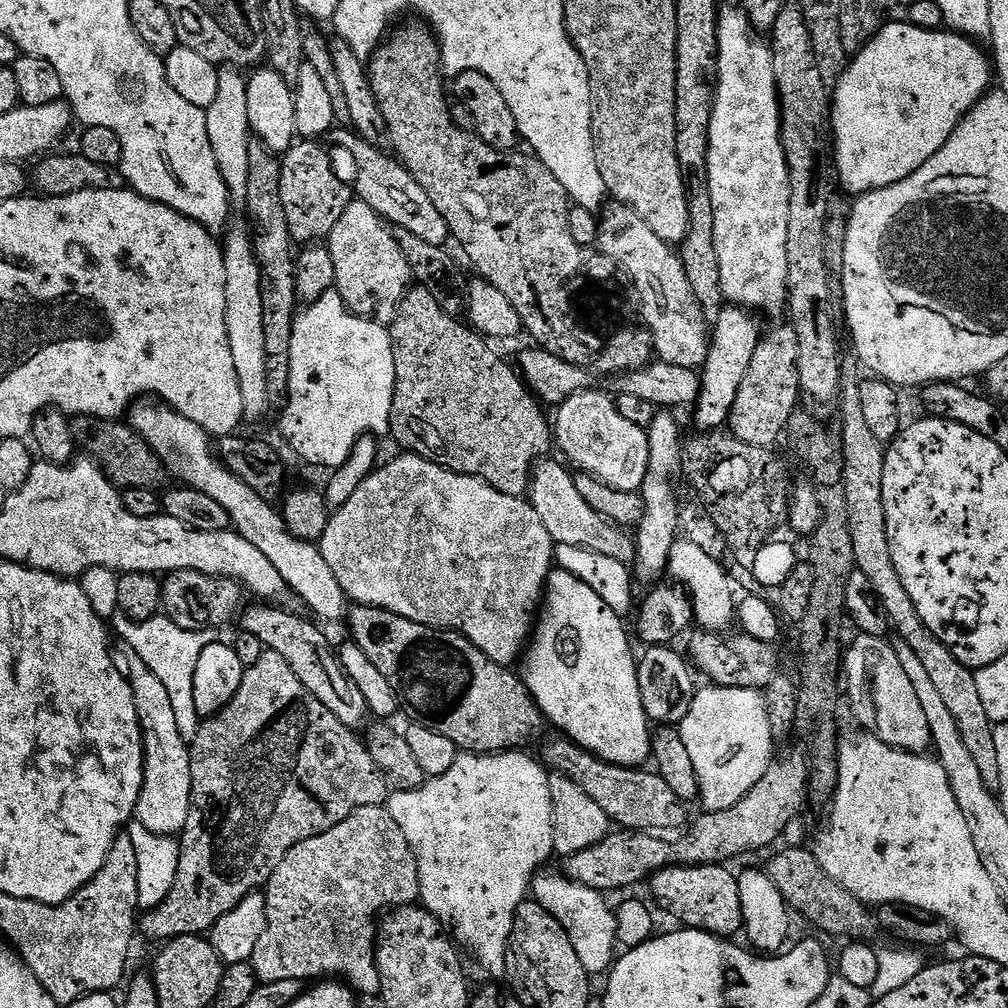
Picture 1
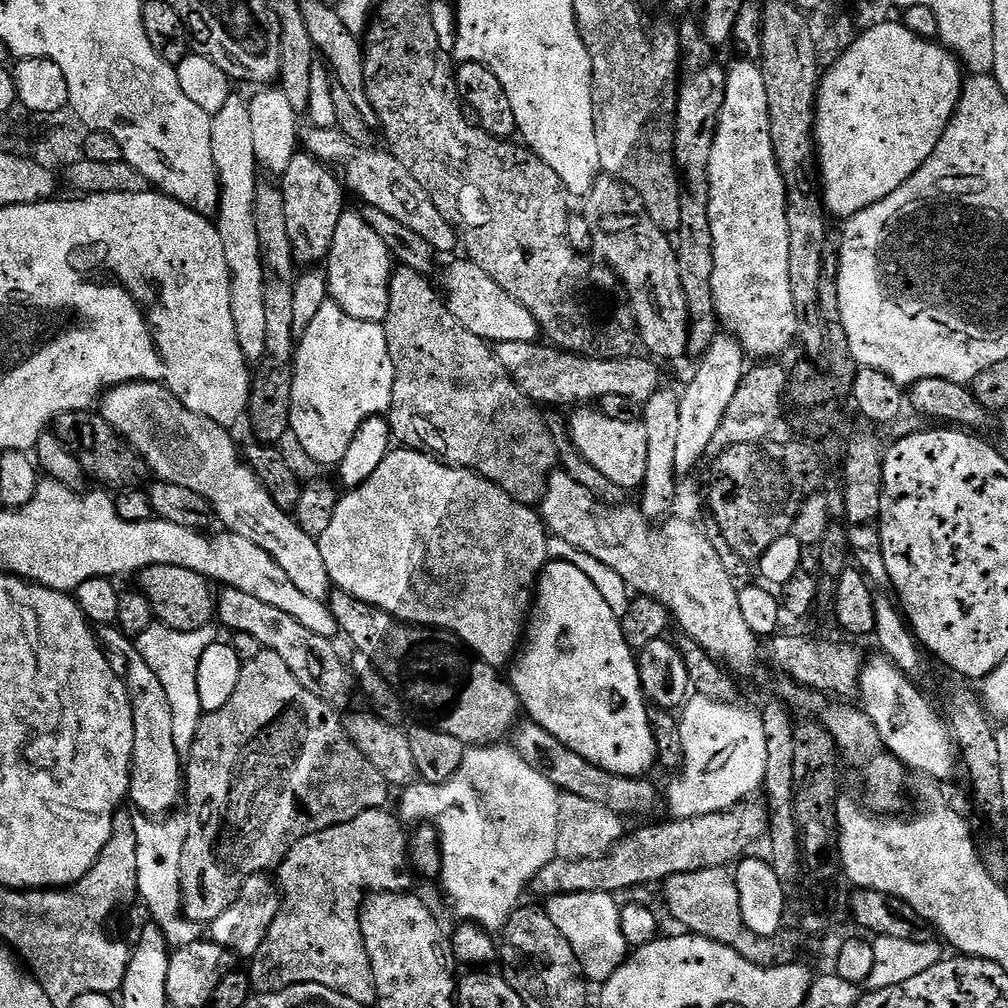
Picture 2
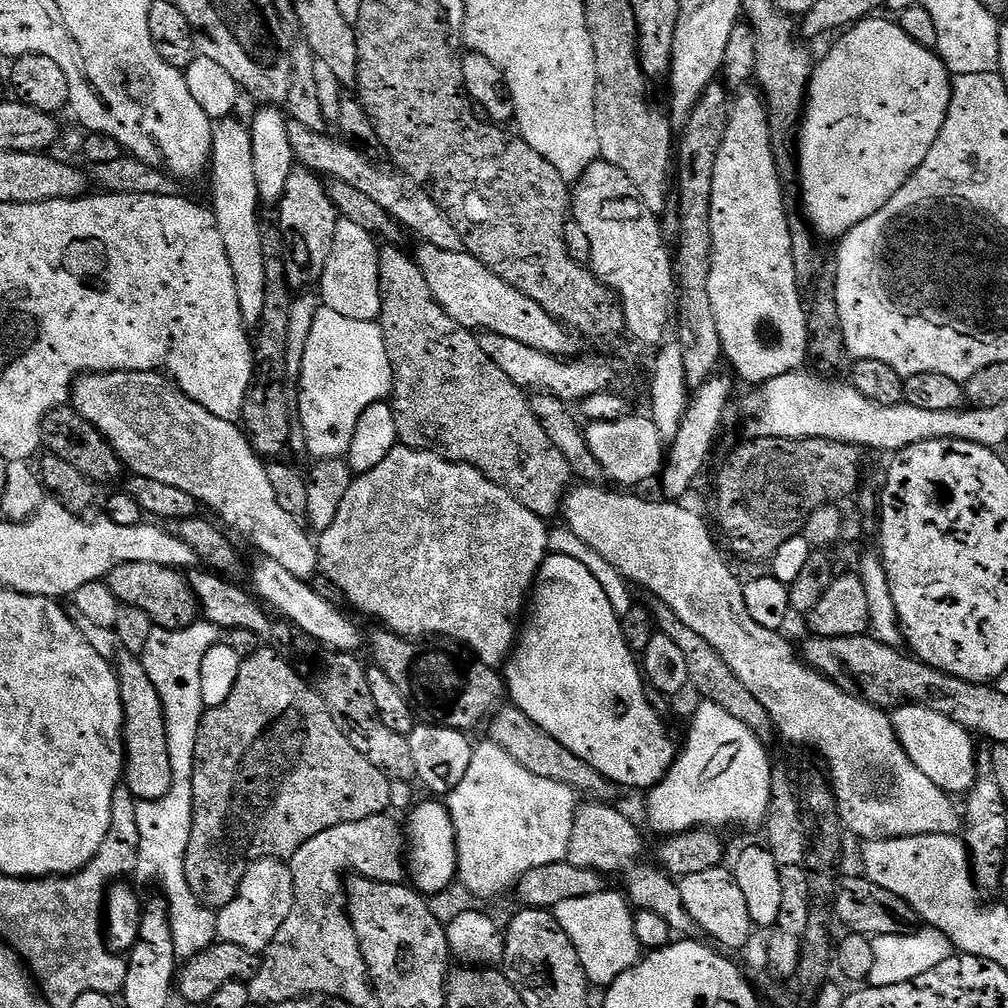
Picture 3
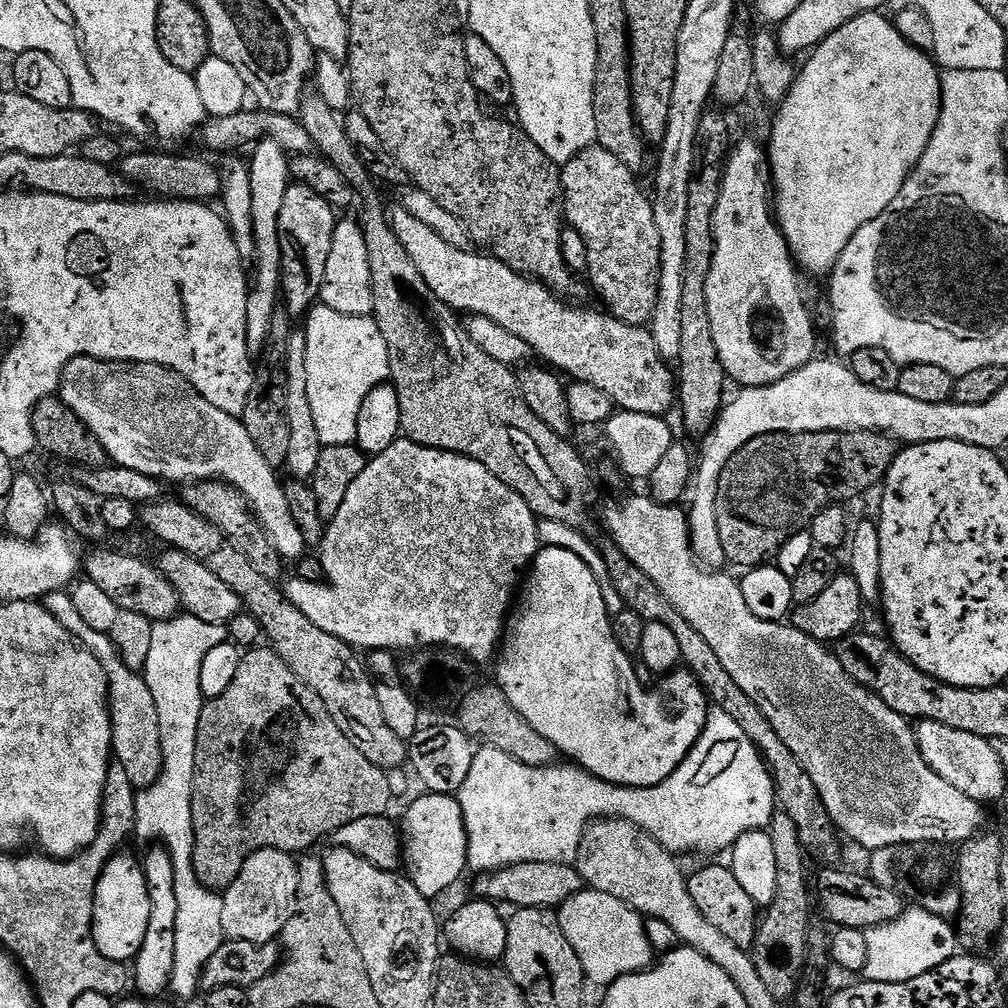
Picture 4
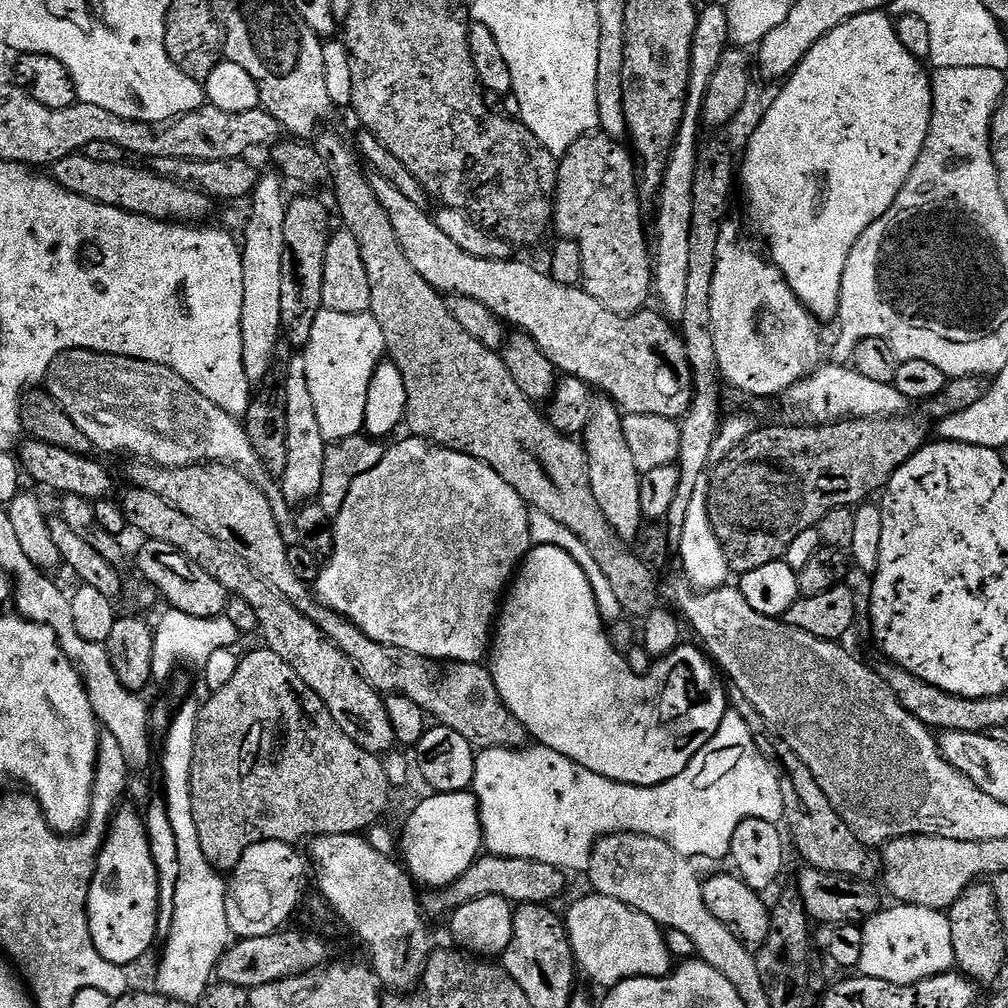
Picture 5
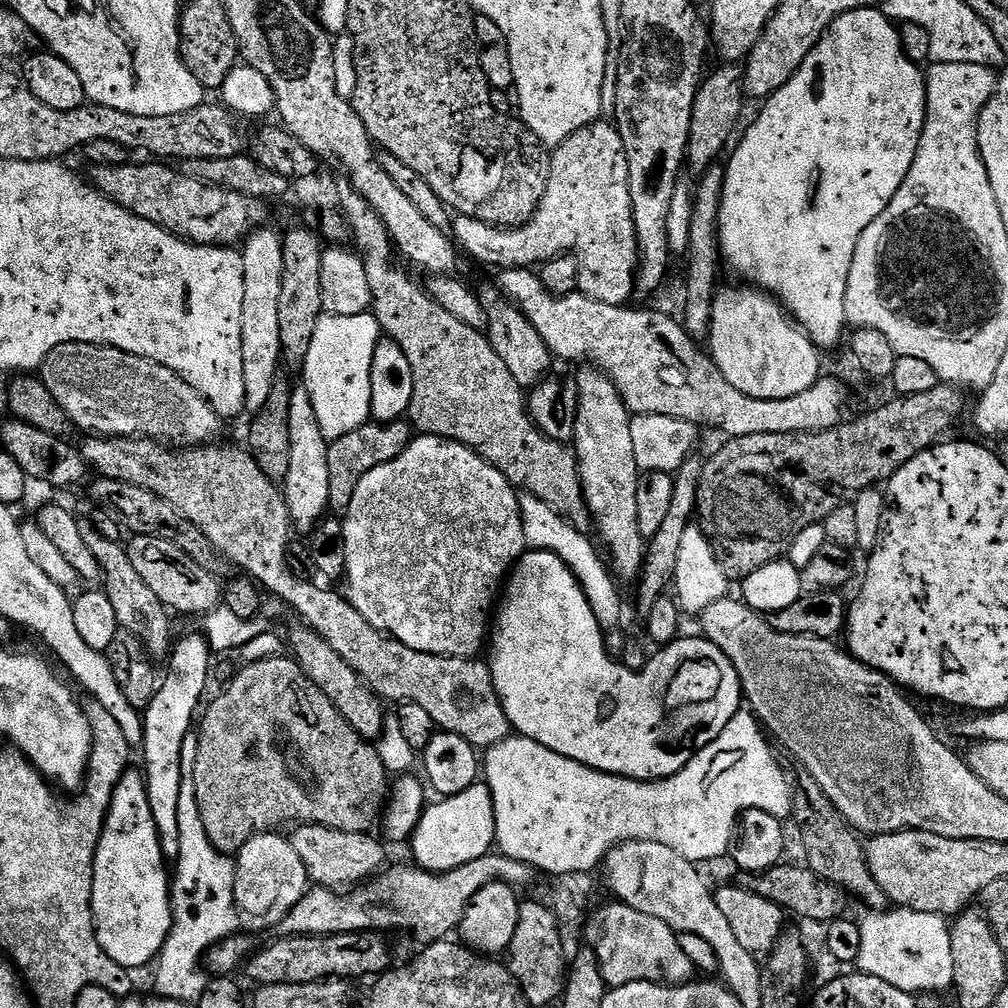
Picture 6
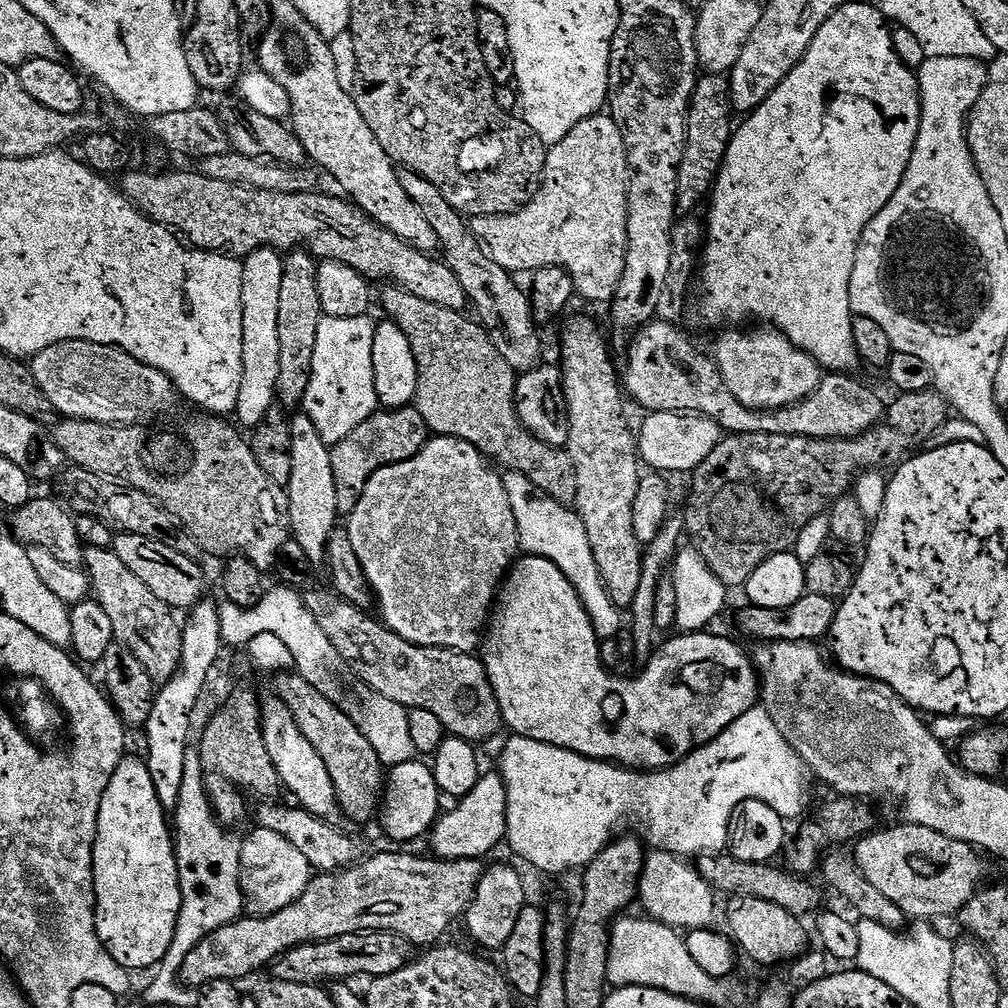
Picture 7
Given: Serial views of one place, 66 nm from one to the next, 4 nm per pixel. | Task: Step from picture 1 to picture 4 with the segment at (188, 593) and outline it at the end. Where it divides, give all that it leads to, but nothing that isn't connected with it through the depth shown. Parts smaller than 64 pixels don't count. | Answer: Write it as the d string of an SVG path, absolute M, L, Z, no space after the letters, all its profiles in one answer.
M92 552L89 556L86 556L82 568L86 573L86 578L90 582L94 582L94 586L100 587L119 606L122 612L142 614L153 622L157 620L173 620L174 617L181 615L182 605L178 590L174 590L174 586L170 586L170 582L162 575L155 563L147 564L142 557L127 556L124 552Z

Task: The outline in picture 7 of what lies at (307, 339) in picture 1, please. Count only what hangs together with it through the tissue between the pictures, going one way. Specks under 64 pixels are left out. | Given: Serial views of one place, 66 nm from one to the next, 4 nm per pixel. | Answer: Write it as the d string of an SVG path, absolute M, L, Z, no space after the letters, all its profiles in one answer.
M371 315L358 318L325 316L318 326L318 346L314 346L314 366L302 412L314 422L326 445L342 442L346 434L358 430L358 426L377 411L372 353L376 324L372 319Z

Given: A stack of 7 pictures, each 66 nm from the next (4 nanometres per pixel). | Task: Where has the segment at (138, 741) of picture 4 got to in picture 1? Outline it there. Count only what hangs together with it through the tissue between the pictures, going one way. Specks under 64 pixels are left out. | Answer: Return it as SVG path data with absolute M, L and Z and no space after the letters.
M132 654L129 655L126 675L134 690L134 706L138 710L140 729L144 735L144 781L135 819L154 834L176 838L183 833L190 814L192 749L189 741L178 731L170 694L166 694L166 686L162 686L158 674L154 674L142 658Z

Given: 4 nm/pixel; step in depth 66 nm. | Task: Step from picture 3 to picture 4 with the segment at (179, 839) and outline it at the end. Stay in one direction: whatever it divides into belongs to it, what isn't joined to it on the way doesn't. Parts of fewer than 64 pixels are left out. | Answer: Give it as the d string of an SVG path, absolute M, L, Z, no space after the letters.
M181 614L173 620L157 620L152 625L154 638L150 638L150 658L146 658L146 666L142 673L146 686L150 686L150 694L154 694L154 702L158 706L158 726L162 730L162 758L164 769L158 782L149 788L141 788L136 794L136 831L135 835L153 836L168 849L174 864L174 885L178 900L177 933L175 935L175 955L173 976L170 985L171 995L180 1000L188 1000L195 992L201 991L200 979L204 973L206 962L214 958L226 939L222 930L223 895L219 891L207 888L194 874L194 818L192 817L192 791L194 790L194 754L198 742L198 718L205 706L202 694L202 658L214 650L214 646L225 643L229 639L225 625L202 622L202 618L191 614Z

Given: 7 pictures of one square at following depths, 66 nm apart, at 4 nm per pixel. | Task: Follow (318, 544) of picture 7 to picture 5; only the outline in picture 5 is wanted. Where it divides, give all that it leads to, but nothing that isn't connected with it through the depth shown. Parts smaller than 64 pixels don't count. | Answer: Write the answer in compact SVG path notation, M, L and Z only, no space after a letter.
M296 354L288 368L288 377L282 381L286 394L286 474L279 481L280 491L284 493L289 505L303 506L315 501L322 490L322 466L326 458L326 441L318 427L318 413L314 411L314 398L310 394L310 382L306 382L306 358Z

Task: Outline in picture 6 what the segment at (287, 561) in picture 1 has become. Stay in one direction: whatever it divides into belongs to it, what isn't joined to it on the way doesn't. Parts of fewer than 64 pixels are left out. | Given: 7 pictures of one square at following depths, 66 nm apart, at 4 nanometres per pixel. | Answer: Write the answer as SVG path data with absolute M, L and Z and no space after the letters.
M70 342L58 346L47 355L40 367L43 384L68 412L68 418L77 429L85 428L88 434L97 437L144 437L161 441L181 449L208 446L220 432L220 416L204 398L174 370L153 360L126 354L117 348L107 348L97 344Z

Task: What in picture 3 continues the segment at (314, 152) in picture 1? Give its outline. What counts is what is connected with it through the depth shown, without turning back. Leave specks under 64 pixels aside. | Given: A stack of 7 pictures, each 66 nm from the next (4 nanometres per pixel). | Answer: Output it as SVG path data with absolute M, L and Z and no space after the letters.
M293 167L290 179L286 182L284 197L279 202L278 211L280 211L280 232L284 235L284 248L288 251L288 256L283 257L284 273L288 279L288 285L293 290L315 289L326 270L326 262L330 258L330 250L334 246L334 230L342 219L334 202L330 202L325 181L308 168Z

